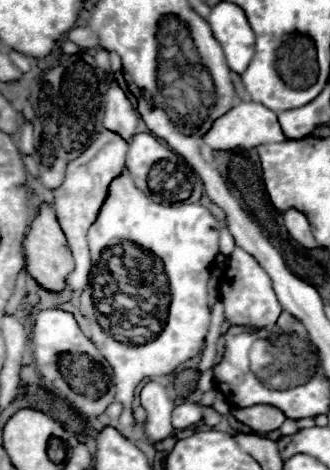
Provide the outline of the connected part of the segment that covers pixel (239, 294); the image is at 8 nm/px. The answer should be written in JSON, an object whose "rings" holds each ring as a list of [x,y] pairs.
{"rings":[[[235,246],[229,266],[223,272],[221,286],[219,286],[219,300],[225,308],[225,320],[229,324],[239,324],[239,326],[249,326],[249,328],[271,328],[279,320],[283,308],[275,296],[271,278],[267,272],[261,268],[261,264],[243,248]]]}

